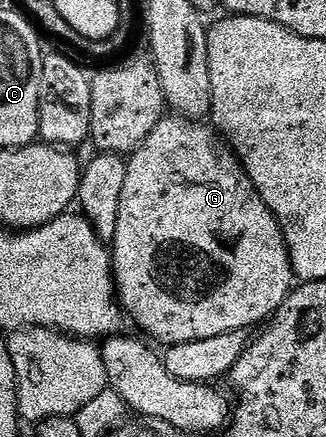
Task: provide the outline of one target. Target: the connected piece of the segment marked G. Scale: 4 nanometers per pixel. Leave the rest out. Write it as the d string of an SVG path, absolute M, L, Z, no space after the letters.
M183 118L160 120L158 126L154 126L154 130L150 130L148 137L131 153L127 166L126 186L122 186L122 202L118 212L118 230L110 245L110 255L116 295L131 323L133 320L146 335L153 336L163 346L171 346L182 342L198 342L202 338L218 338L218 334L230 334L234 330L252 330L252 327L255 329L263 325L279 310L294 287L288 243L284 240L280 223L274 218L270 206L262 202L254 182L250 182L246 170L237 160L236 153L207 123Z

